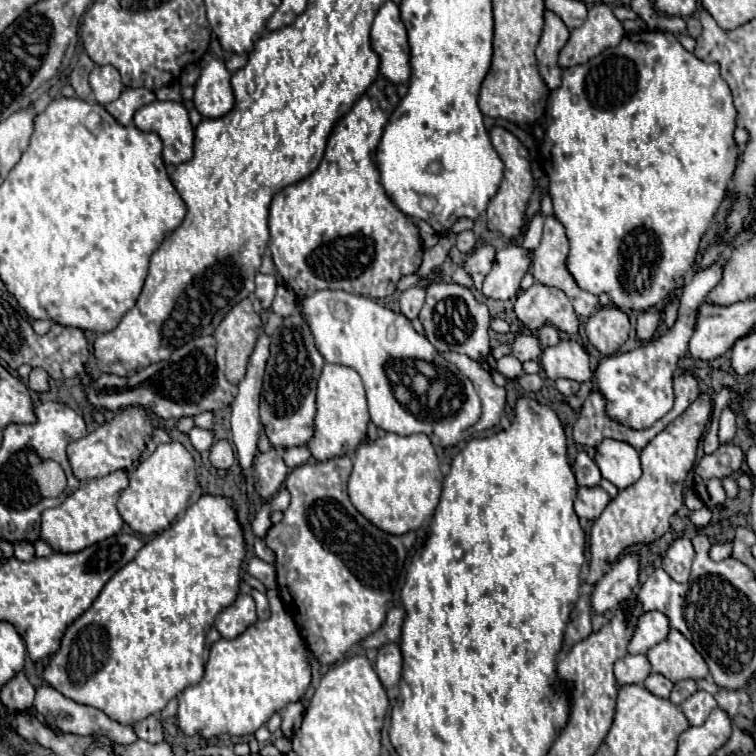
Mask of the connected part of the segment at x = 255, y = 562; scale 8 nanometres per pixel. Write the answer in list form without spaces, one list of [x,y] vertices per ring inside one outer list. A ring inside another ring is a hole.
[[[252,557],[248,561],[246,571],[250,575],[254,575],[256,579],[260,579],[262,583],[276,583],[276,569],[274,569],[274,565],[270,565],[270,563],[266,563],[266,561],[258,559],[258,557]]]

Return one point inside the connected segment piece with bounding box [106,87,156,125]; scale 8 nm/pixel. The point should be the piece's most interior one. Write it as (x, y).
(123, 109)

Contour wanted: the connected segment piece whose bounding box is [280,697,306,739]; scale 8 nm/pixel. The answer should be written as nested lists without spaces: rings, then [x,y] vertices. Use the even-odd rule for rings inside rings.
[[[300,697],[298,701],[284,707],[284,711],[282,711],[282,727],[280,729],[288,739],[298,731],[300,723],[302,723],[302,717],[304,717],[304,709],[306,709],[304,707],[304,697]]]

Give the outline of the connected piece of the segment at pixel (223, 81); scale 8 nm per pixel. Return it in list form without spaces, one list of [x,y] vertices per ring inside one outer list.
[[[206,55],[202,61],[202,73],[194,85],[194,105],[202,117],[222,117],[234,107],[234,95],[230,89],[230,73],[224,61],[216,55]]]

